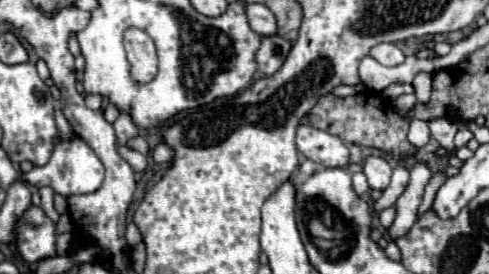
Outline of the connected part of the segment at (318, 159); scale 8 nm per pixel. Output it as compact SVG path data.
M299 125L295 135L297 149L311 161L325 167L347 167L349 149L347 145L331 133L325 133L313 125Z

